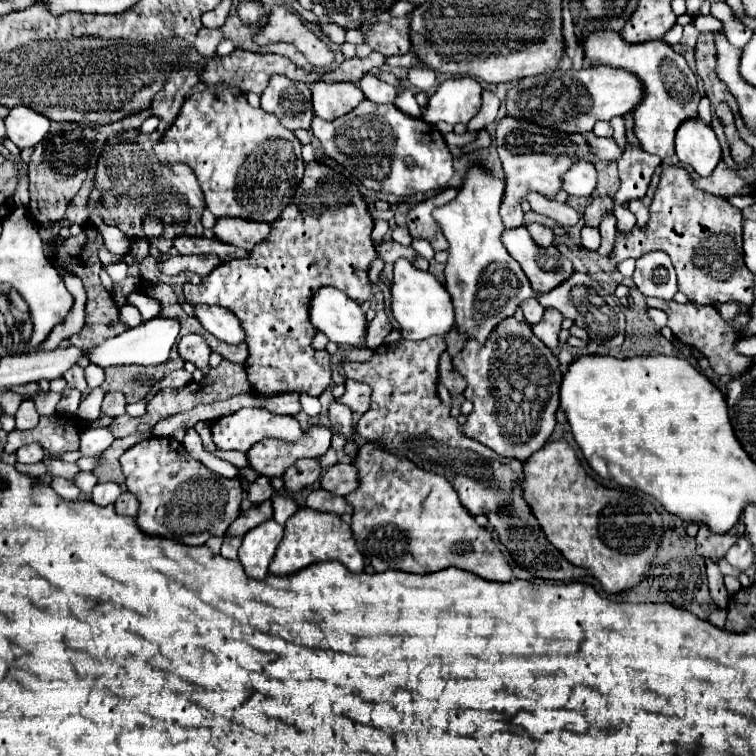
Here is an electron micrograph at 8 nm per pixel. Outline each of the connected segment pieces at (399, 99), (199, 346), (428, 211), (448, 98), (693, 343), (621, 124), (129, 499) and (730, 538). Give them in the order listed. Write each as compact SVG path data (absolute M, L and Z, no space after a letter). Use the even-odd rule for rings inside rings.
M402 88L400 92L398 92L398 96L396 96L396 102L394 102L402 112L406 112L406 114L410 114L410 116L414 116L414 118L418 118L420 114L422 114L422 110L420 110L420 106L416 104L416 98L414 98L414 92L412 90L408 90L408 88Z
M198 334L182 336L182 340L178 344L178 352L186 362L192 362L200 370L208 370L210 348L202 336L198 336Z
M448 188L440 194L434 194L422 202L418 202L406 216L408 220L408 230L412 238L422 238L428 240L432 244L434 250L448 250L448 240L444 238L444 234L440 232L438 222L434 222L432 218L432 210L438 206L444 206L446 202L450 202L456 196L456 188Z
M450 78L442 82L434 96L430 96L428 108L422 118L428 124L444 120L448 124L468 124L482 106L482 86L474 78Z
M646 298L646 304L652 308L660 308L668 314L668 328L672 334L686 346L698 350L710 360L710 368L716 374L728 374L728 376L740 376L746 370L752 368L754 358L748 358L740 352L736 352L736 342L740 340L740 330L734 328L730 322L726 322L720 312L714 306L698 306L692 302L678 304L678 302L662 302L658 298Z
M614 117L610 120L613 124L613 132L617 133L612 136L616 144L618 144L618 148L624 148L626 146L626 126L624 117Z
M122 492L120 498L116 500L116 512L124 516L136 516L138 514L138 498L132 492Z
M738 522L738 526L734 526L728 534L722 534L722 536L710 534L710 530L706 530L706 526L702 526L696 536L696 550L704 560L718 562L720 558L726 556L730 546L736 544L736 540L740 536L742 536L742 522Z

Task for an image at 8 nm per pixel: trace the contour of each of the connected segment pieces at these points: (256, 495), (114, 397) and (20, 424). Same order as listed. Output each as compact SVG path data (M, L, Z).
M260 476L256 482L252 482L250 486L248 486L248 498L254 502L254 504L260 504L260 502L264 502L264 500L270 500L270 498L274 498L274 488L272 488L272 482L270 482L270 478L266 478L266 476Z
M112 391L105 394L101 412L106 416L122 416L126 413L126 406L124 394L120 391Z
M24 400L16 412L16 428L18 430L30 430L38 424L38 418L40 414L36 412L34 408L34 402L32 400Z

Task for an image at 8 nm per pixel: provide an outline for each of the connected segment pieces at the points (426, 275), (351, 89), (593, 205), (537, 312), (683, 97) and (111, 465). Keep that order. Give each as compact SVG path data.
M400 258L394 264L394 282L392 282L392 316L400 324L402 338L406 340L424 340L430 336L446 336L454 326L454 308L448 290L436 280L434 274L414 268L408 260Z
M316 82L310 86L314 114L322 120L336 120L354 110L366 96L356 84Z
M598 196L598 198L594 198L594 200L584 208L584 222L586 222L588 226L598 228L600 218L602 218L606 212L610 212L610 210L612 210L612 198L608 198L608 196Z
M536 298L524 300L520 308L522 308L522 312L524 312L528 324L536 324L536 322L542 318L542 314L544 314L544 308L540 306L540 302L538 302Z
M612 30L590 34L582 42L582 48L584 48L584 58L588 58L590 64L594 66L606 64L614 68L624 68L624 70L638 74L638 78L644 80L646 98L642 98L642 106L634 110L634 120L636 120L634 136L638 138L640 148L646 150L648 154L658 154L660 158L674 156L676 130L684 120L698 116L696 108L700 102L696 76L690 70L684 56L674 52L662 40L652 40L652 42L630 46Z
M126 436L126 438L118 438L116 442L114 442L114 446L110 446L110 450L106 450L106 452L102 452L100 454L100 458L102 458L102 462L100 462L100 466L94 470L94 474L98 476L98 482L118 482L118 484L124 484L124 474L122 474L122 470L120 470L120 462L118 462L118 458L124 454L124 450L126 448L130 448L130 446L134 446L136 442L140 442L140 440L144 440L146 436Z

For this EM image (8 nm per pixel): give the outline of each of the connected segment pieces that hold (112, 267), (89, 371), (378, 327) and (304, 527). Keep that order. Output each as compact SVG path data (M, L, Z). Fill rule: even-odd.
M124 260L114 262L114 264L108 264L108 266L104 266L104 268L106 268L106 270L110 270L110 276L112 276L112 280L114 280L114 282L124 280L124 278L126 278L126 274L128 274L128 264L126 264Z
M88 364L84 368L86 372L86 382L88 382L88 388L98 388L102 382L104 382L104 370L100 366L94 366L94 364Z
M376 312L376 318L372 322L368 322L366 346L370 350L376 350L378 346L382 346L384 338L390 334L390 330L392 330L392 322L388 320L388 316L384 312Z
M300 508L284 528L284 538L270 562L270 574L276 576L288 576L290 572L298 572L304 566L310 566L314 562L322 560L338 560L342 562L350 572L362 572L364 570L364 558L356 548L356 540L352 536L350 526L342 520L338 514L326 514L326 512L314 512L310 508Z

